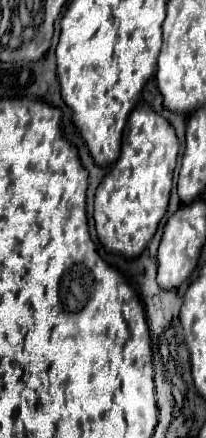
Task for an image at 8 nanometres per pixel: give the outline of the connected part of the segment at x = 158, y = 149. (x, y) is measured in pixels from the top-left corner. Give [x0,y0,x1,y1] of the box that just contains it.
[96,105,178,257]

